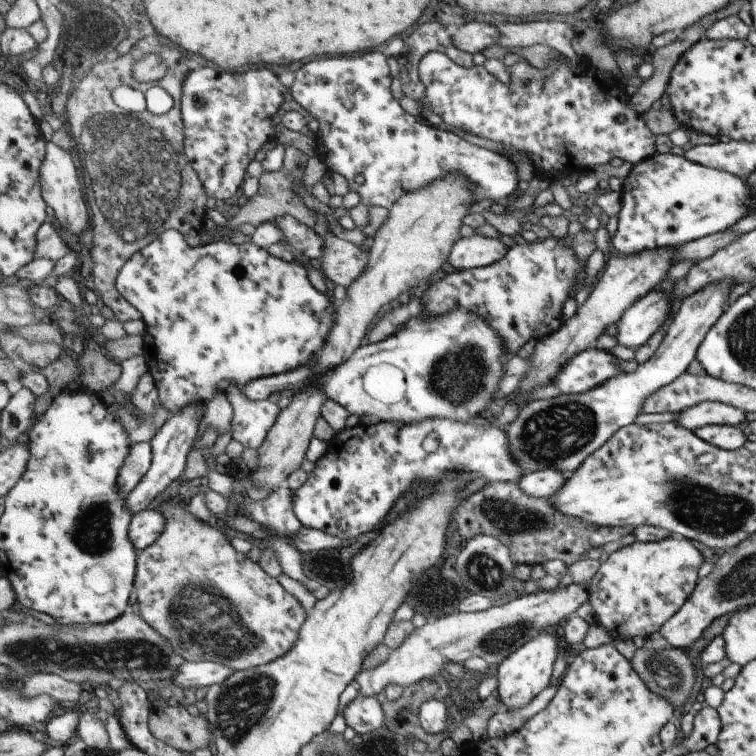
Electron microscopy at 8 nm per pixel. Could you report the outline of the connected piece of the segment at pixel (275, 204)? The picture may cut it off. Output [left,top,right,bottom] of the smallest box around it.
[223,146,318,230]

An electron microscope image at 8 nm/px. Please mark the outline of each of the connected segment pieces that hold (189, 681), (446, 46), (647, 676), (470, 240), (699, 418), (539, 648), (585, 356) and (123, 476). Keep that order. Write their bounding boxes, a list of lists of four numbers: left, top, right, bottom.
[[173,661,237,689],[398,21,473,98],[629,648,693,708],[448,234,511,271],[676,402,745,431],[495,629,560,709],[553,349,623,394],[119,441,154,496]]

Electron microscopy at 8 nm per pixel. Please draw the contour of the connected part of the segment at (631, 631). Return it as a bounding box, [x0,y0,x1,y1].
[590,536,703,640]

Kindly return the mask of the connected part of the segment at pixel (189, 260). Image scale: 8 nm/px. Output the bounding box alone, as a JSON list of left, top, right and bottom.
[116,230,337,415]

